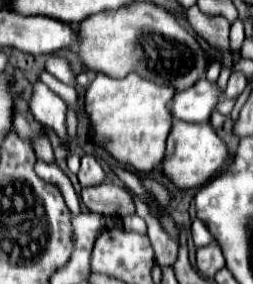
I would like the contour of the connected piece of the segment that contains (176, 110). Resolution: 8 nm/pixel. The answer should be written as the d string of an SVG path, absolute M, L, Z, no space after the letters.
M201 79L199 83L195 83L195 87L177 91L175 101L171 101L171 115L173 119L181 119L187 123L205 123L209 121L211 111L215 111L219 97L221 91L217 83Z

